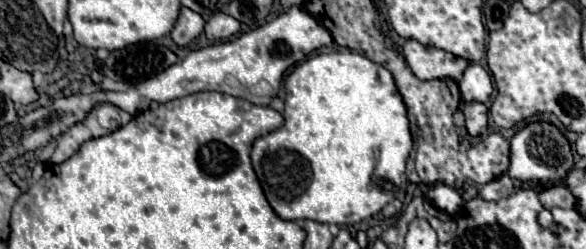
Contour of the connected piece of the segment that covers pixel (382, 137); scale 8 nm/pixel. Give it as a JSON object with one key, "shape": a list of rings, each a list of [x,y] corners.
{"shape":[[[346,47],[317,54],[295,66],[285,80],[285,124],[255,140],[255,174],[283,220],[315,220],[351,226],[393,202],[413,146],[405,102],[387,68]]]}

